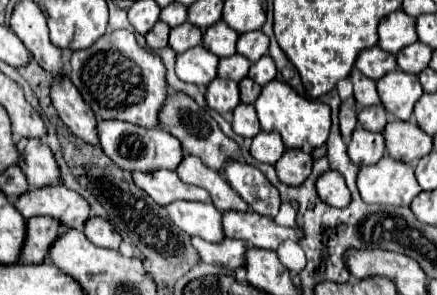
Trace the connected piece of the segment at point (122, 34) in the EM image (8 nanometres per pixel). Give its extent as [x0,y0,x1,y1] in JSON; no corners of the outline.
[70,30,168,128]

